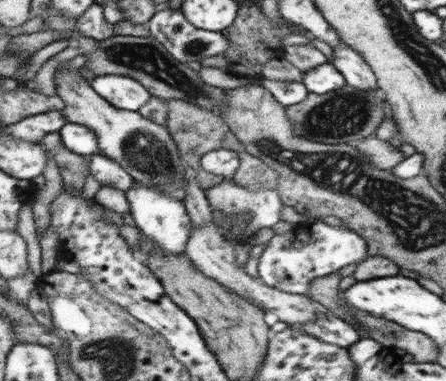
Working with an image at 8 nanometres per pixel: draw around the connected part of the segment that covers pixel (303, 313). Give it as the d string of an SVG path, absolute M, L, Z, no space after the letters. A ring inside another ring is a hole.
M215 223L198 229L192 227L185 253L197 265L197 269L203 271L207 277L219 281L223 287L227 287L229 291L233 291L239 297L261 305L266 311L274 311L278 314L280 321L289 326L293 325L293 323L305 325L305 323L311 323L313 319L323 319L323 315L329 317L331 311L323 304L313 300L313 298L309 298L305 294L292 294L281 291L265 284L261 278L253 278L248 275L241 266L237 265L234 244L221 235L219 227Z

